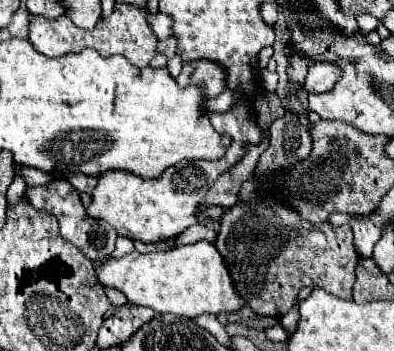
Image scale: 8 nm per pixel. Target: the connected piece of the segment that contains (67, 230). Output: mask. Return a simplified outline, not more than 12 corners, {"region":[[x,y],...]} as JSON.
{"region":[[66,180],[26,188],[86,258],[114,250],[116,230],[90,218]]}

